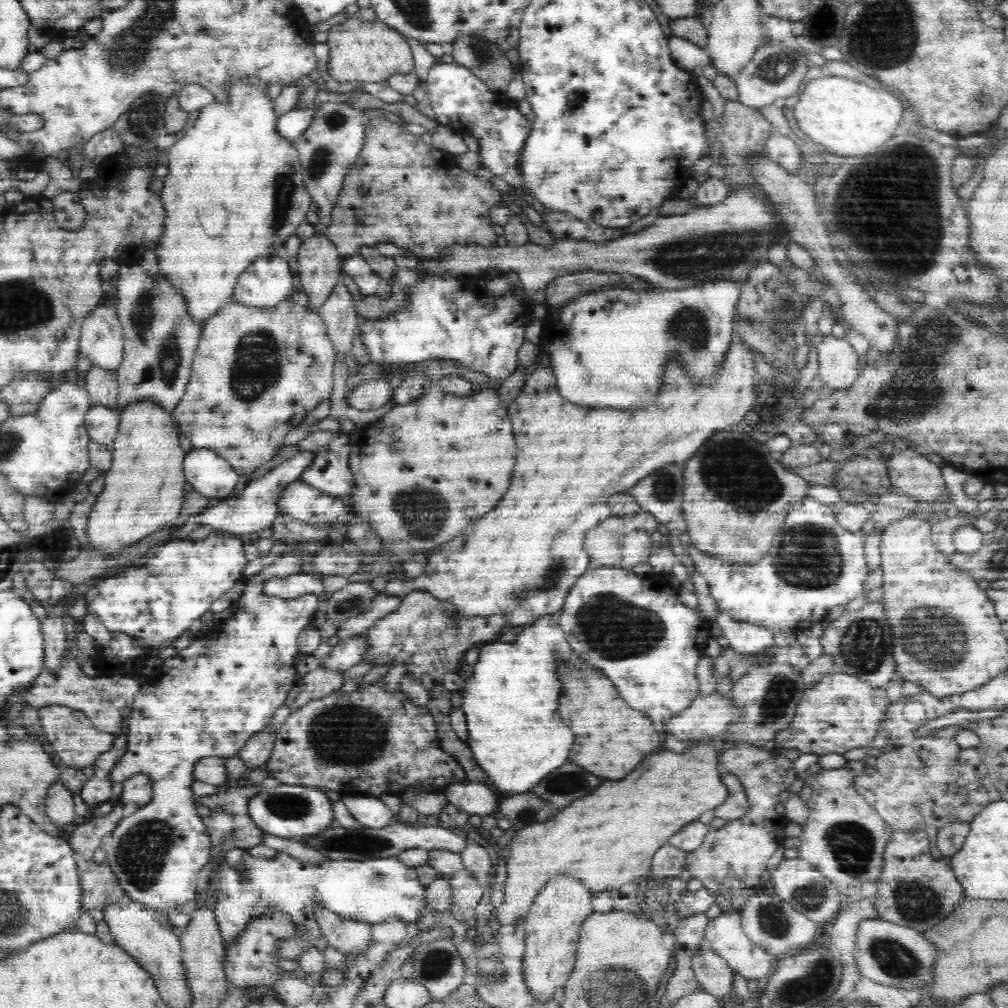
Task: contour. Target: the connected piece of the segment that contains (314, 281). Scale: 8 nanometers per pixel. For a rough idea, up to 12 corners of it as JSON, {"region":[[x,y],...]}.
{"region":[[325,234],[297,252],[301,290],[319,313],[341,281],[341,254]]}

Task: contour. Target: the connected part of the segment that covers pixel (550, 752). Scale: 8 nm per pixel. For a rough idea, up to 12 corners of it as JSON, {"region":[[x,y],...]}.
{"region":[[558,618],[480,650],[470,747],[502,797],[566,764]]}

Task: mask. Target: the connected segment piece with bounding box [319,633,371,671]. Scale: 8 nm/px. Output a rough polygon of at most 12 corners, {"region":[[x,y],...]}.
{"region":[[365,633],[338,642],[319,666],[348,670],[363,662],[370,647]]}

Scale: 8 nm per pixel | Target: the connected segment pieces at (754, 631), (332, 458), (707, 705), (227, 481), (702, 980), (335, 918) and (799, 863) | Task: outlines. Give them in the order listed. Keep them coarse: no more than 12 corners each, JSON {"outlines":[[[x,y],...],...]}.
{"outlines":[[[726,611],[714,620],[734,653],[774,646],[765,626],[738,621]],[[349,439],[315,453],[300,479],[341,499],[352,496]],[[731,695],[696,696],[663,724],[687,744],[720,739],[742,716]],[[193,448],[184,472],[193,490],[226,499],[240,476],[209,448]],[[702,947],[691,967],[702,991],[730,997],[732,967]],[[321,904],[314,915],[330,948],[368,950],[371,924],[342,918]],[[783,858],[775,894],[802,914],[818,910],[832,886],[813,864]]]}

